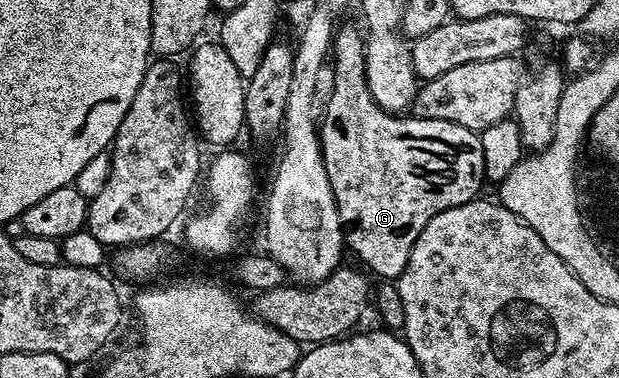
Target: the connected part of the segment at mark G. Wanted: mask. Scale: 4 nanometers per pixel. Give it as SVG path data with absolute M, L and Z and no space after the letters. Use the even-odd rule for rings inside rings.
M341 24L335 30L335 36L332 38L331 43L330 53L332 58L330 69L332 65L332 90L328 93L328 102L324 105L324 113L322 109L322 120L318 125L321 155L324 159L326 174L329 176L330 187L333 188L338 215L343 225L344 239L350 253L352 249L353 255L361 261L359 264L369 274L375 275L377 273L380 277L398 279L410 259L410 251L414 247L418 235L422 235L422 227L426 227L426 223L430 223L430 219L434 219L434 215L446 211L450 207L458 207L467 201L477 200L479 193L476 192L479 191L480 181L482 182L482 178L484 177L482 143L480 142L480 134L477 130L458 127L458 123L446 123L446 119L422 119L421 117L413 117L411 115L393 115L386 112L385 109L380 109L378 103L374 103L374 99L370 95L370 87L366 83L366 63L364 62L365 34L362 32L359 24L356 24L357 26L343 25Z

